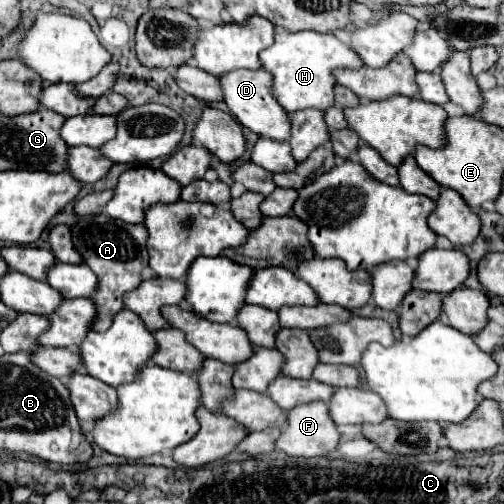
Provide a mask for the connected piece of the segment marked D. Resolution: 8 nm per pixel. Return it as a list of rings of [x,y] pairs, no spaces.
[[[231,70],[223,76],[219,76],[219,84],[223,90],[223,102],[227,104],[229,112],[251,132],[273,138],[273,140],[285,140],[289,138],[289,120],[287,112],[277,104],[277,100],[271,96],[271,74],[265,70]]]

